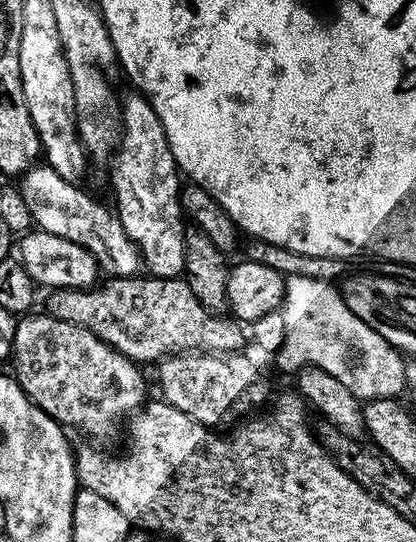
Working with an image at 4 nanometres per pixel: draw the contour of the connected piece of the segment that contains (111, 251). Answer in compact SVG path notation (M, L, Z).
M38 162L20 177L19 187L27 206L33 215L34 225L42 232L59 234L59 238L67 238L79 246L86 248L95 257L102 269L109 271L110 277L135 276L142 271L143 261L137 247L131 242L129 235L123 230L121 221L112 211L109 212L93 196L88 196L74 181L55 174L55 170L44 162Z

